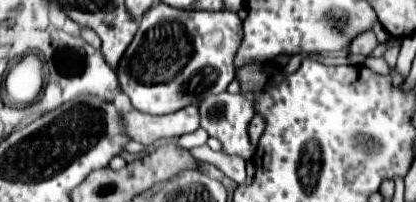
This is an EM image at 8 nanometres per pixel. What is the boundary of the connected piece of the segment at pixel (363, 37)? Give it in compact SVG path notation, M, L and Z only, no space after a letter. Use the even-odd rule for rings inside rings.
M366 30L366 32L362 32L362 34L358 34L356 36L356 40L352 40L350 42L350 52L352 54L360 54L360 56L368 56L374 48L376 48L376 36L374 36L374 32L370 32L370 30Z

